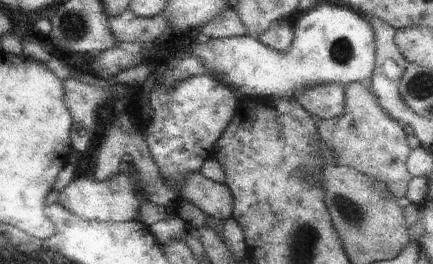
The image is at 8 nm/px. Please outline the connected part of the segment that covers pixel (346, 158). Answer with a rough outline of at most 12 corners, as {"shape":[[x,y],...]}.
{"shape":[[368,85],[344,86],[343,116],[317,134],[351,166],[404,197],[404,128]]}

